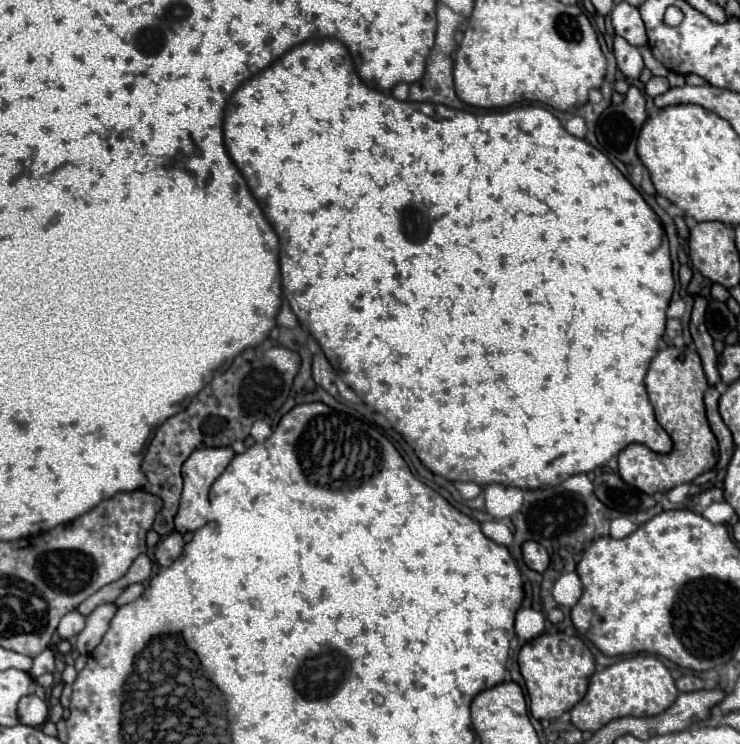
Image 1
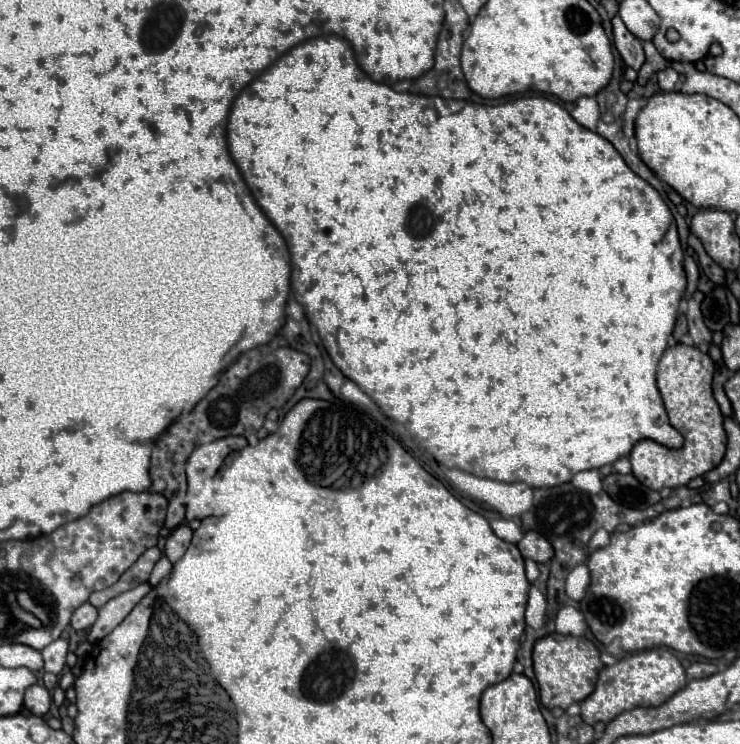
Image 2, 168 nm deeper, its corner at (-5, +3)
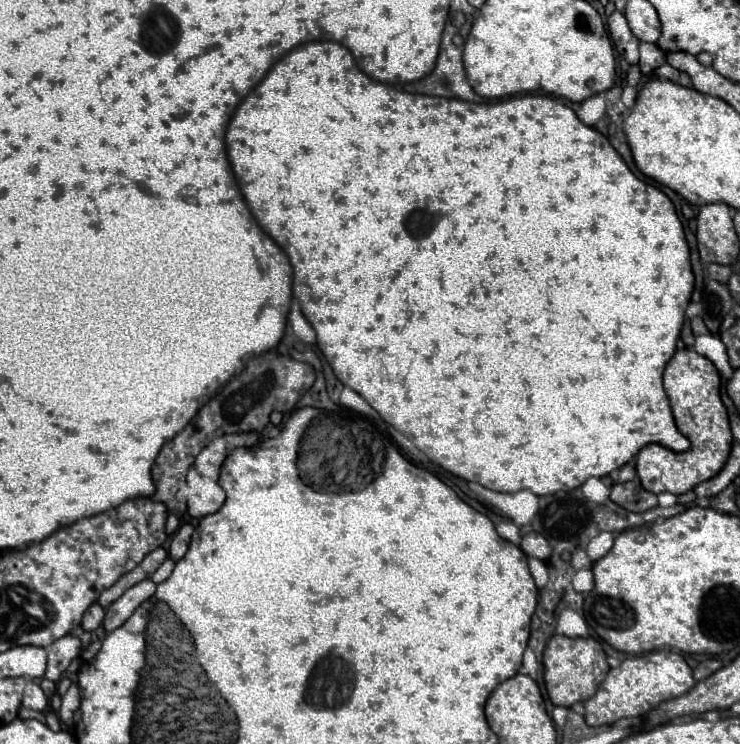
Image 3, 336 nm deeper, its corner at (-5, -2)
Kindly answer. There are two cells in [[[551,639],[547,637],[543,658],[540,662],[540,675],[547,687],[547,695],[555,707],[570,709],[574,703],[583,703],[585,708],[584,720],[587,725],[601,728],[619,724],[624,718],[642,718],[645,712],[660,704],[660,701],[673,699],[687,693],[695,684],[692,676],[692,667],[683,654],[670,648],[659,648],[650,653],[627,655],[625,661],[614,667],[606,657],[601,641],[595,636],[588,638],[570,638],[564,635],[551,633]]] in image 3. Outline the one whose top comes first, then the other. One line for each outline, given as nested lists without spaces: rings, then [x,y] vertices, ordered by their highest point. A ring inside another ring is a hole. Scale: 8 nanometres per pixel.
[[[551,633],[547,637],[543,658],[540,662],[540,675],[547,687],[547,695],[555,707],[570,709],[574,703],[583,703],[593,697],[605,680],[609,668],[609,659],[602,647],[601,641],[595,636],[588,638],[570,638]]]
[[[659,648],[650,653],[627,655],[619,667],[611,666],[605,680],[593,697],[584,702],[584,720],[587,725],[601,728],[619,724],[624,718],[642,718],[645,712],[660,704],[687,693],[695,684],[692,667],[683,654],[670,648]]]

